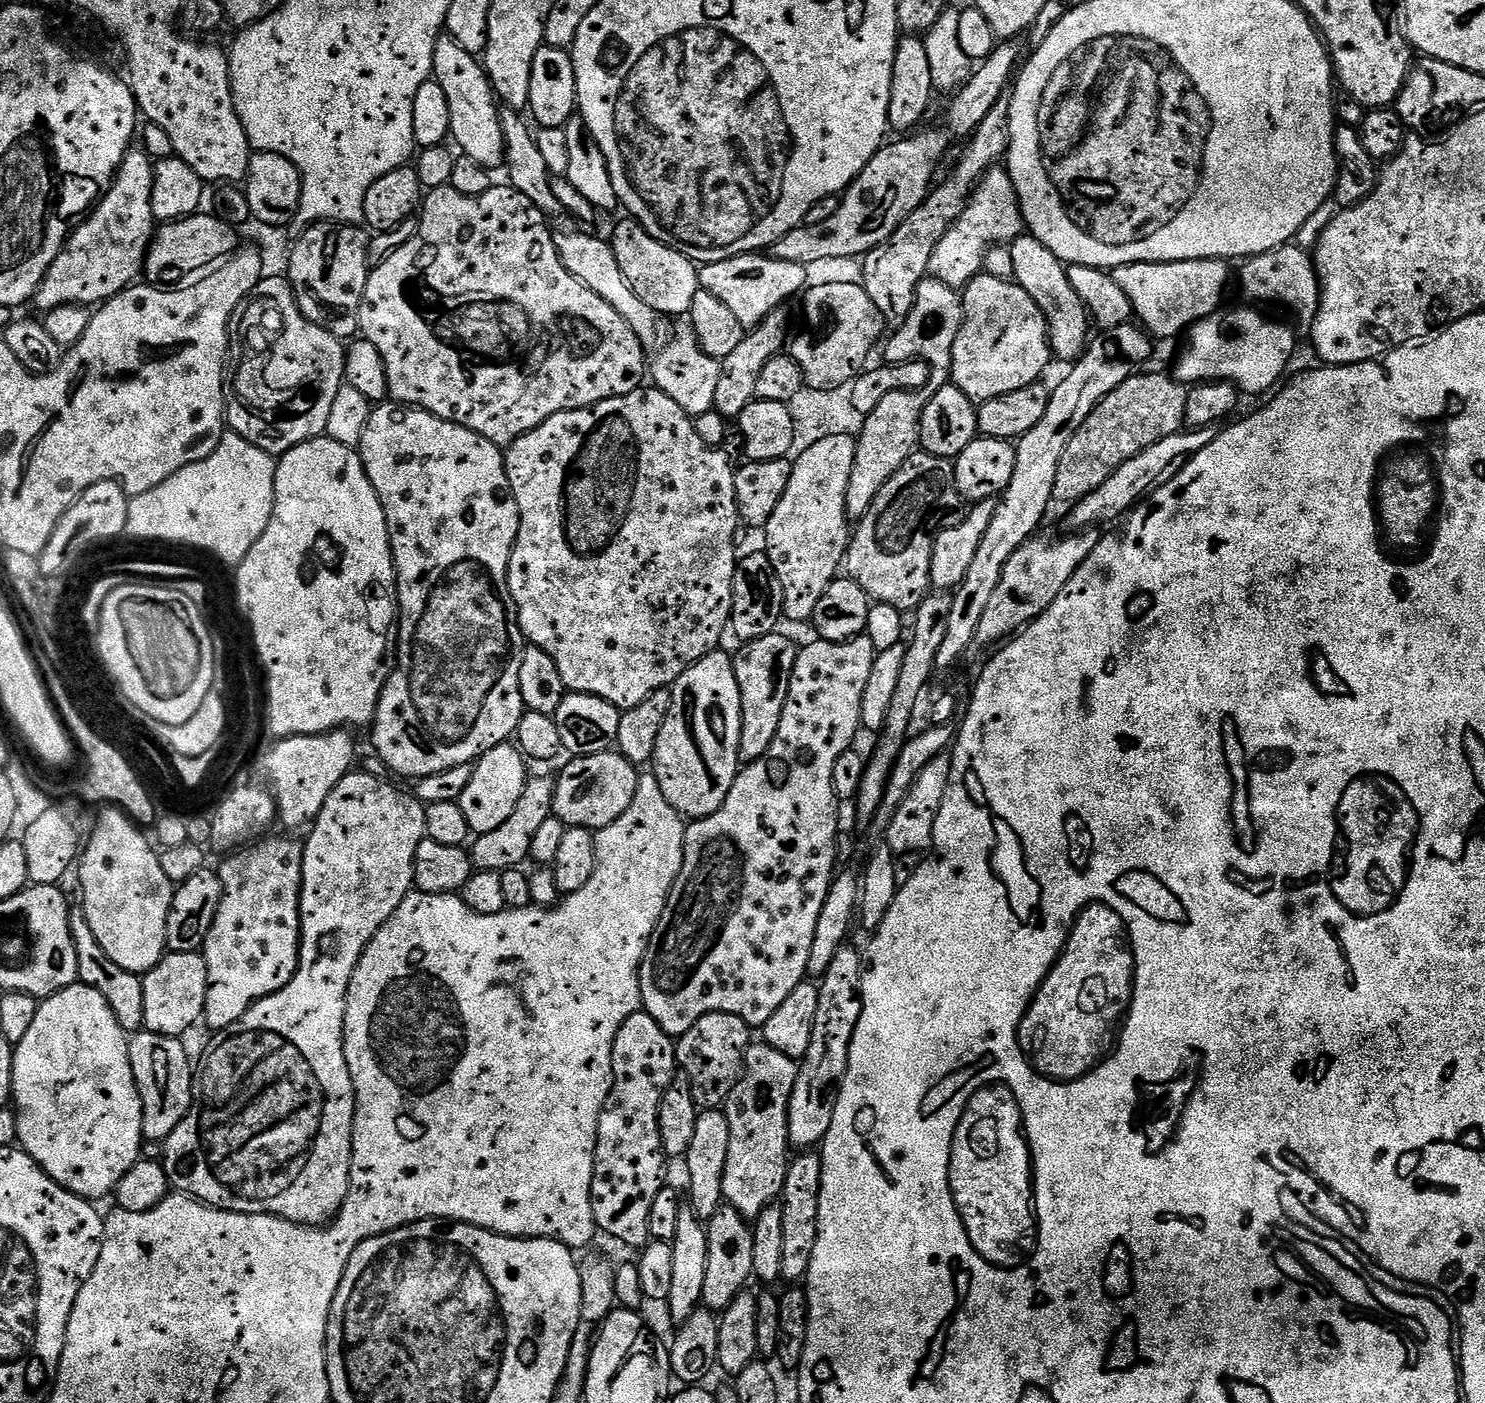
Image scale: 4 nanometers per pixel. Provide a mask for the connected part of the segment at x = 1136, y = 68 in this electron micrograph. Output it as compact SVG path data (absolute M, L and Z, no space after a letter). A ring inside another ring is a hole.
M1104 36L1097 40L1091 49L1092 57L1084 64L1084 72L1068 72L1061 70L1054 78L1050 78L1050 89L1057 92L1056 100L1060 104L1068 104L1061 112L1052 113L1048 106L1040 110L1040 145L1044 155L1044 165L1064 200L1070 218L1082 230L1089 232L1098 242L1110 246L1122 246L1130 242L1138 242L1150 238L1150 234L1158 234L1162 226L1174 222L1174 218L1192 200L1196 187L1200 185L1200 175L1196 172L1196 164L1200 164L1200 144L1204 144L1204 104L1196 100L1196 92L1188 88L1188 80L1168 64L1168 56L1164 52L1156 52L1152 44L1140 40L1137 36ZM1056 132L1084 132L1084 136L1056 136Z

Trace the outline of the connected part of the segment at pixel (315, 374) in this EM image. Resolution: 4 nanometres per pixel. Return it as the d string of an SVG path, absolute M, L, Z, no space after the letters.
M265 275L258 286L240 303L236 313L232 315L231 327L234 329L234 344L240 347L240 365L236 368L236 388L229 387L226 392L226 424L231 431L238 433L242 438L246 438L254 446L258 446L263 452L270 453L273 458L279 458L285 452L289 452L294 446L298 446L307 440L314 440L323 437L328 431L328 419L330 410L334 406L334 398L338 398L338 390L345 387L344 379L344 354L345 345L341 337L330 334L322 326L310 322L302 314L298 306L295 294L292 293L292 285L288 283L283 275Z

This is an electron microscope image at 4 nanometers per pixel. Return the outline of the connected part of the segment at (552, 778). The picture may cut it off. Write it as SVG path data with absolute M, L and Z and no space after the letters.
M540 772L529 775L524 783L522 798L518 798L518 806L514 806L514 814L498 826L498 830L490 830L490 834L476 836L470 848L473 869L481 872L507 873L507 868L516 868L532 855L534 833L552 816L552 795L556 789L556 776L553 773Z

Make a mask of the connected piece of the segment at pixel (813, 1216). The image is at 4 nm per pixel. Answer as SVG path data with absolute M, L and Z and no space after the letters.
M812 1150L791 1157L782 1193L782 1274L784 1282L800 1282L810 1270L814 1242L818 1242L818 1206L822 1186L822 1162Z

